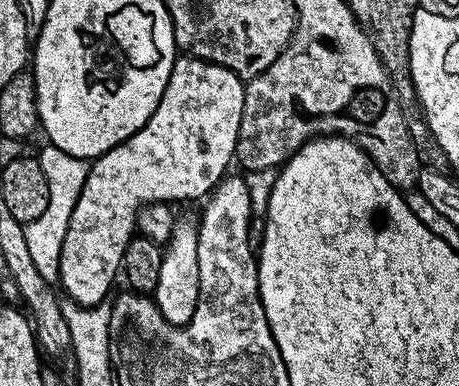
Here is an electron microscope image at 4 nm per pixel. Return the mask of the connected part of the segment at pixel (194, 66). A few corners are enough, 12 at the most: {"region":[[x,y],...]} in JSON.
{"region":[[180,55],[149,122],[95,157],[58,283],[108,299],[147,204],[214,192],[244,81]]}

